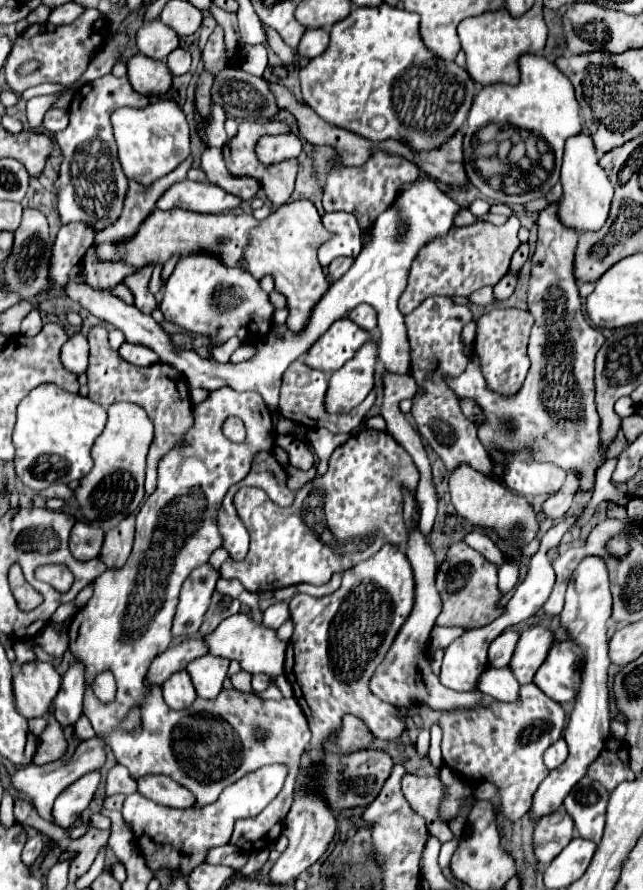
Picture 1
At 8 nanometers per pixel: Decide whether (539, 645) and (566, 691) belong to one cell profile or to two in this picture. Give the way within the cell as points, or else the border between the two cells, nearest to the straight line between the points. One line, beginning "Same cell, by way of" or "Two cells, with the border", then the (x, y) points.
Two cells, with the border (533, 682), (535, 673), (545, 662), (549, 649), (555, 642)

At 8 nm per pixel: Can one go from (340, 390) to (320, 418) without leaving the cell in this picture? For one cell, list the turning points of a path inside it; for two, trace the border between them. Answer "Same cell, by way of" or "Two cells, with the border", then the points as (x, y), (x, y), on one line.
Two cells, with the border (329, 375), (329, 386), (325, 399), (325, 409), (329, 413), (339, 414), (352, 411), (373, 390)

